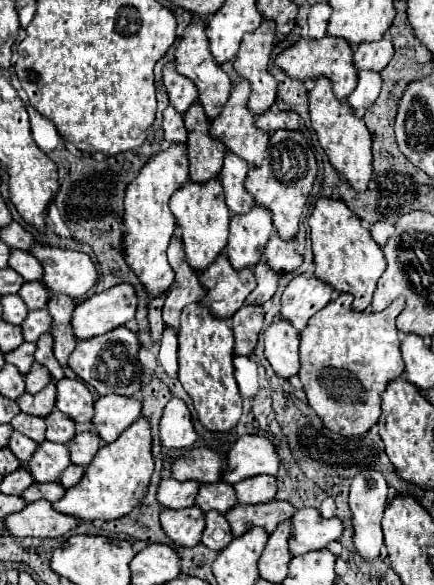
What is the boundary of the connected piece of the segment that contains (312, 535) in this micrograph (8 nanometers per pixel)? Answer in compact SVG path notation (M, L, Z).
M299 509L293 513L293 535L289 539L289 549L293 555L303 555L315 549L325 549L327 543L341 539L343 531L345 531L345 525L339 523L339 517L325 519L319 515L317 509Z

